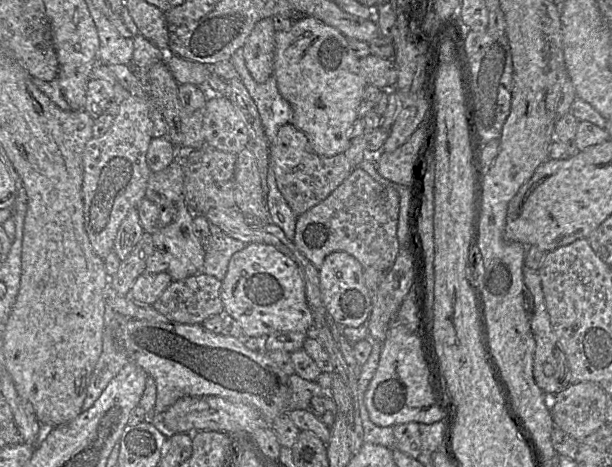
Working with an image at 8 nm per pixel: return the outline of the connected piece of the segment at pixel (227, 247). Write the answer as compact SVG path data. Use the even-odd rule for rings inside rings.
M210 224L210 236L205 247L202 272L223 280L231 257L246 247L246 243L227 236L217 226Z

